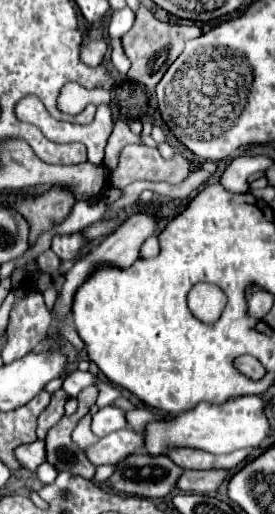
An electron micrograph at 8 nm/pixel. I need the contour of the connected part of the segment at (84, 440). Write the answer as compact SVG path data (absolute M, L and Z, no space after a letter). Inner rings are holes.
M84 416L84 418L78 422L78 426L76 426L74 432L72 432L72 440L74 440L74 444L78 444L78 448L82 448L82 450L86 450L86 448L90 448L90 444L96 444L96 442L98 442L98 436L94 436L92 430L90 430L90 416Z

